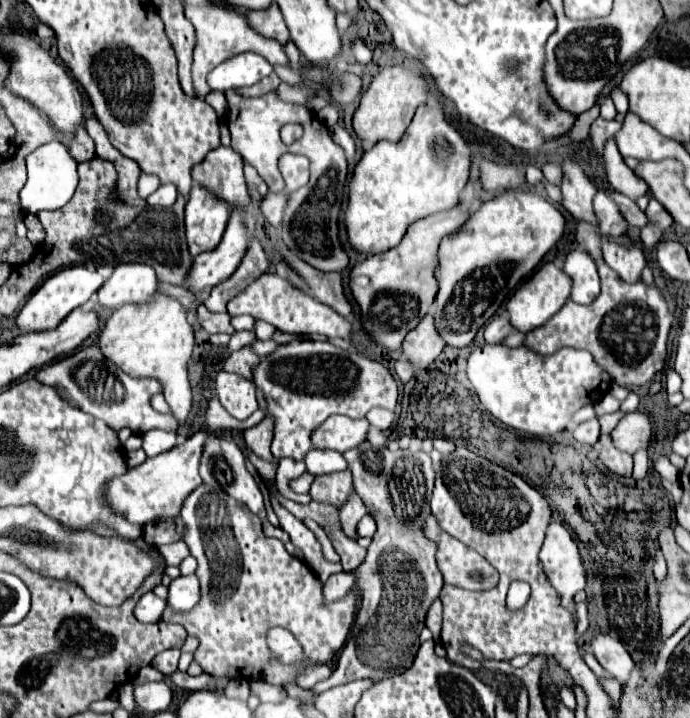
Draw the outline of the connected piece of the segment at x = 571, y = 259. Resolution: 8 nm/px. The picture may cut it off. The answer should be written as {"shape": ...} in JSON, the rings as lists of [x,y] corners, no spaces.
{"shape":[[[573,250],[567,254],[567,262],[563,268],[571,280],[571,300],[577,304],[591,304],[599,296],[599,276],[595,260],[581,250]]]}

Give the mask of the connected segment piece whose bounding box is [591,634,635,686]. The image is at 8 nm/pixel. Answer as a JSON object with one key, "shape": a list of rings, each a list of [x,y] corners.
{"shape":[[[595,634],[591,648],[597,662],[605,668],[605,672],[613,676],[621,686],[625,686],[629,682],[629,672],[633,672],[635,662],[631,660],[623,644],[607,634]]]}

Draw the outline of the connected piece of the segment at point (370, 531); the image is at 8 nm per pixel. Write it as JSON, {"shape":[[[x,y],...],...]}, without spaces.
{"shape":[[[365,514],[357,524],[357,536],[373,536],[373,534],[375,534],[375,520],[369,514]]]}

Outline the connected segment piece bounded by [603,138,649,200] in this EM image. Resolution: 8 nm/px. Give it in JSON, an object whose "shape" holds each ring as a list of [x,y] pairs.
{"shape":[[[609,138],[603,146],[603,160],[607,168],[607,178],[613,190],[625,194],[632,200],[637,200],[647,194],[649,186],[647,183],[635,176],[635,172],[623,162],[623,156],[617,150],[615,138]]]}

